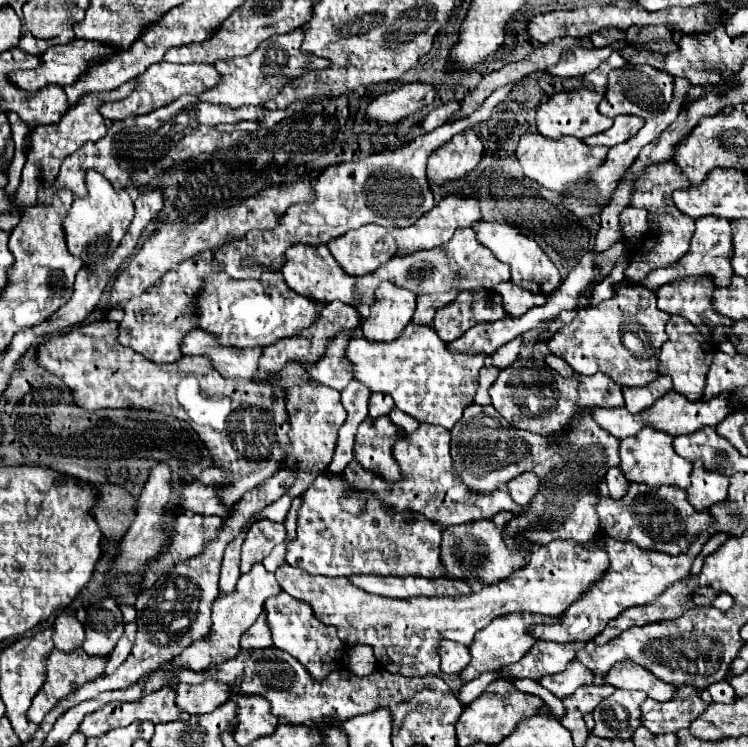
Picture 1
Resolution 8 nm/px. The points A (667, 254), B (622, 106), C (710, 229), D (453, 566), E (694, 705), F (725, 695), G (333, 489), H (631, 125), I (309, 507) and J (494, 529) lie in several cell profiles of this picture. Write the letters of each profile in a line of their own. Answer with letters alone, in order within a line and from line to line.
A
B
C
D J
E
F
G I
H

